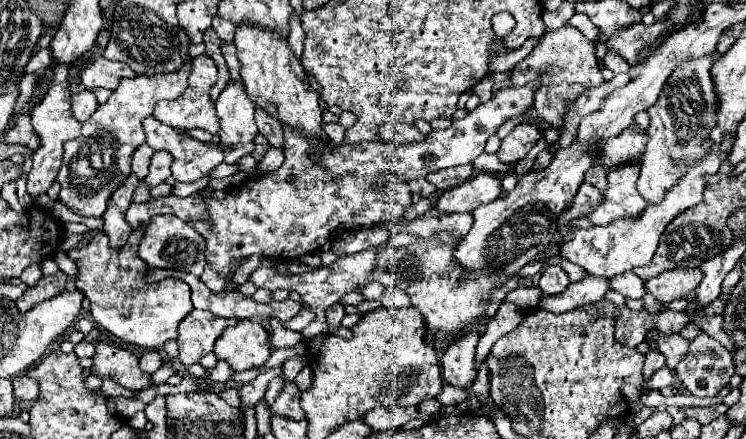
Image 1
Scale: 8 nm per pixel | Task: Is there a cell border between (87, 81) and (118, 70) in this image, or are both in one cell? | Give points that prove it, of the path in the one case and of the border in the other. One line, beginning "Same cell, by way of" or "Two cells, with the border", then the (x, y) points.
Same cell, by way of (102, 69)

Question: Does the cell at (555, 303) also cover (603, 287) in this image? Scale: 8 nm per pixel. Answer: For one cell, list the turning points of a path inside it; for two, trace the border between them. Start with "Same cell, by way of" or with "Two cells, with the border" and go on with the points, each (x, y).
Same cell, by way of (571, 303), (582, 291)

